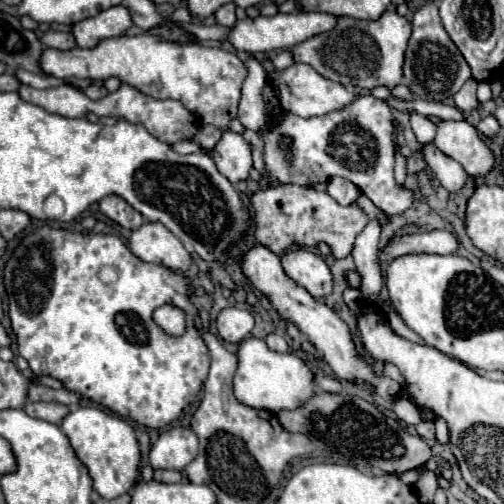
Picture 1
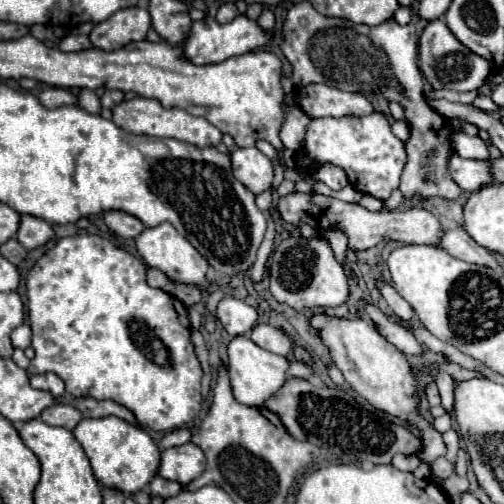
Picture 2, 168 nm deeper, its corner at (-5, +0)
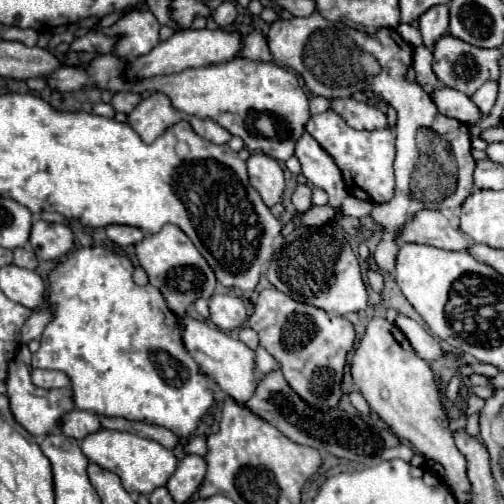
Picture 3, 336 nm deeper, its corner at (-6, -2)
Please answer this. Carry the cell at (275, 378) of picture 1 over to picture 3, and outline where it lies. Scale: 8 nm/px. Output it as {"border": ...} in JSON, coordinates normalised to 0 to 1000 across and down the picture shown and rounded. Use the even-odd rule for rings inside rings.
{"border":[[[361,631],[361,675],[365,675],[365,690],[397,722],[397,734],[405,742],[417,742],[425,758],[452,786],[460,786],[468,798],[480,798],[480,802],[504,786],[508,766],[512,766],[512,746],[504,738],[508,734],[508,698],[500,690],[492,690],[468,667],[456,667],[385,631]]]}

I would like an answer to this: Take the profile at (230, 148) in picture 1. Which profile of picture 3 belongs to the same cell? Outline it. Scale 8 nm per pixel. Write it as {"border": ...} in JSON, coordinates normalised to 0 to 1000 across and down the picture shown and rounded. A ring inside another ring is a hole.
{"border":[[[500,302],[488,317],[496,365],[508,373],[508,381],[520,389],[528,409],[544,409],[556,401],[556,389],[563,381],[563,341],[548,317],[536,310],[524,310],[516,302]]]}

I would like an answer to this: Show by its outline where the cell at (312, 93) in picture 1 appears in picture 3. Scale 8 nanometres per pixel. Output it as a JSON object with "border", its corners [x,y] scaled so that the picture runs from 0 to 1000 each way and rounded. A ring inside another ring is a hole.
{"border":[[[655,194],[655,218],[679,230],[706,258],[746,258],[770,250],[766,230],[746,210],[702,194]]]}

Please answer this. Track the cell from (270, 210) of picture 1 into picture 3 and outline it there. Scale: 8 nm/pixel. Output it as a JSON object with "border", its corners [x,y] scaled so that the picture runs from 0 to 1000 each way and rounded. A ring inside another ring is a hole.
{"border":[[[833,417],[825,421],[813,440],[806,440],[794,452],[790,480],[825,480],[825,484],[849,484],[861,492],[881,496],[925,496],[933,476],[913,464],[913,456],[897,452],[893,440],[881,433],[869,417]]]}

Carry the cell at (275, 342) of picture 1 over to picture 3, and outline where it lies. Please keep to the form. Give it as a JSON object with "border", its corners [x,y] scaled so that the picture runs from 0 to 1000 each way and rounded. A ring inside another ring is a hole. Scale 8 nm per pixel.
{"border":[[[484,647],[484,651],[472,655],[472,671],[476,671],[492,690],[500,690],[500,694],[508,694],[512,683],[516,683],[512,663],[508,663],[500,651],[492,651],[492,647]]]}

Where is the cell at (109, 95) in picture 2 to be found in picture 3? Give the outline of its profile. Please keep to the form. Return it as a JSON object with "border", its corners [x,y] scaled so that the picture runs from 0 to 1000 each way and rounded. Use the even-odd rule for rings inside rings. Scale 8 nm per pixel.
{"border":[[[234,183],[234,187],[226,187],[222,190],[222,214],[230,218],[230,222],[246,222],[246,226],[254,226],[254,222],[262,222],[266,218],[266,210],[278,202],[278,190],[274,187],[262,187],[262,183]]]}

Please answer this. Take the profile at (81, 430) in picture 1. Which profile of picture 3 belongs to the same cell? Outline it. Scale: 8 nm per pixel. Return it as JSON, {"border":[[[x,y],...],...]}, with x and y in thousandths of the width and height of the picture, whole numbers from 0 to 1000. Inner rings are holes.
{"border":[[[198,849],[194,857],[183,857],[167,873],[159,873],[159,889],[163,889],[163,901],[179,917],[238,944],[250,976],[274,976],[274,980],[294,984],[306,968],[329,964],[333,944],[349,929],[349,905],[341,901],[341,893],[325,889],[321,881],[313,881],[306,873],[290,873],[290,869],[278,869],[258,857]]]}

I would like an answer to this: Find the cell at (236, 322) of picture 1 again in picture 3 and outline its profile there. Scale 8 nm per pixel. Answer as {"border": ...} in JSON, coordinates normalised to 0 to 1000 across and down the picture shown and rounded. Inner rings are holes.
{"border":[[[425,583],[417,595],[417,635],[448,659],[480,651],[492,635],[492,619],[484,599],[472,587],[456,583]]]}

